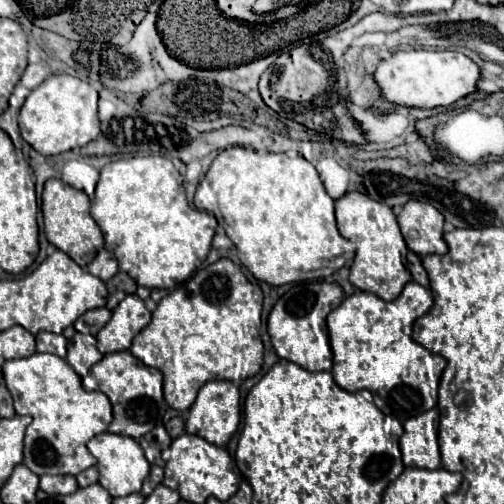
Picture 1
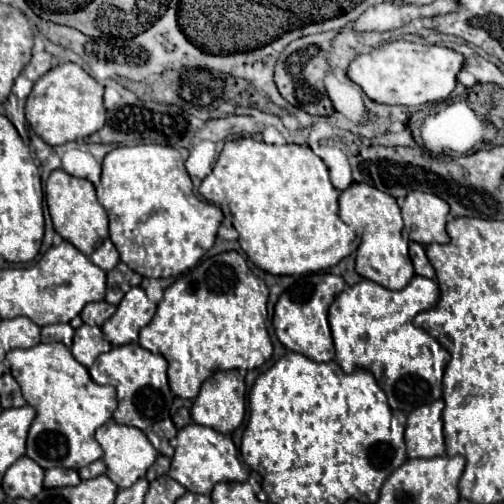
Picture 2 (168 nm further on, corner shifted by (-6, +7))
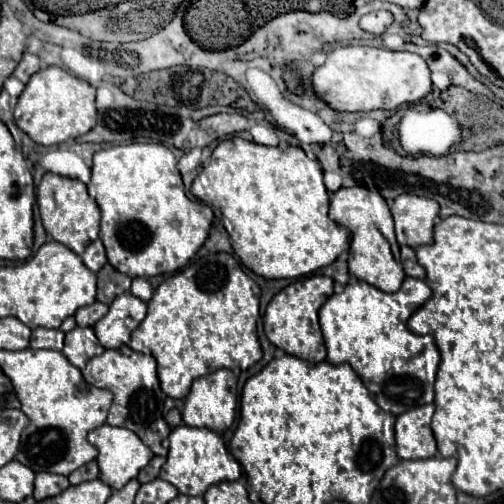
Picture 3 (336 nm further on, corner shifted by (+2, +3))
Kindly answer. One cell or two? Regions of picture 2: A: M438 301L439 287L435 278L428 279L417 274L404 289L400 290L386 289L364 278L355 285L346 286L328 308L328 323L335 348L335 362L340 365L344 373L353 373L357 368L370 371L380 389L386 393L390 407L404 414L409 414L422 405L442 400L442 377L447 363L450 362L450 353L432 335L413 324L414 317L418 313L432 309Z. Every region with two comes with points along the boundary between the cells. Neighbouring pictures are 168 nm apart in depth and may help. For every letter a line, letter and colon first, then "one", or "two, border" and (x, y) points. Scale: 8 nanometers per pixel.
A: one

